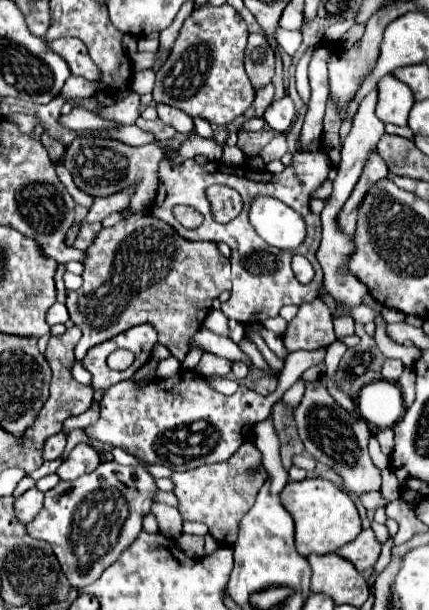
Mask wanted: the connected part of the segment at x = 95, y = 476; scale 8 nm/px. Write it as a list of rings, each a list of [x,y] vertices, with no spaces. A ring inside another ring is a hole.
[[[116,461],[100,463],[92,473],[76,481],[60,481],[50,489],[42,511],[26,527],[34,539],[52,545],[72,587],[82,589],[94,583],[138,537],[142,517],[152,507],[154,491],[154,477],[144,467],[124,467]]]

